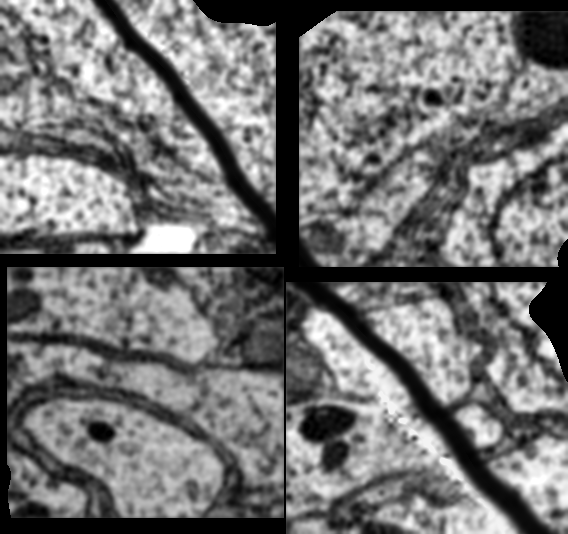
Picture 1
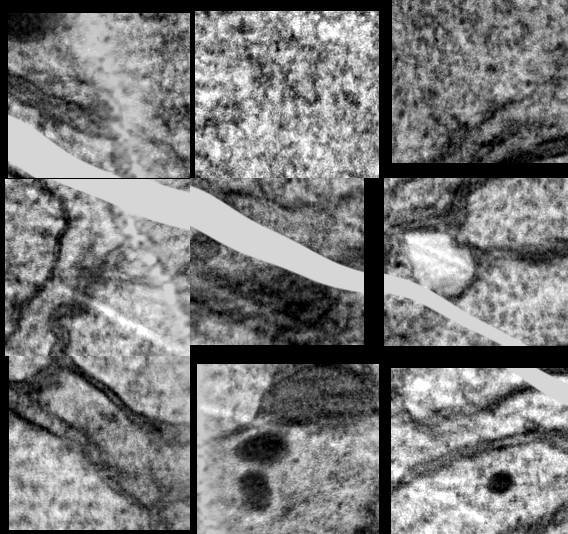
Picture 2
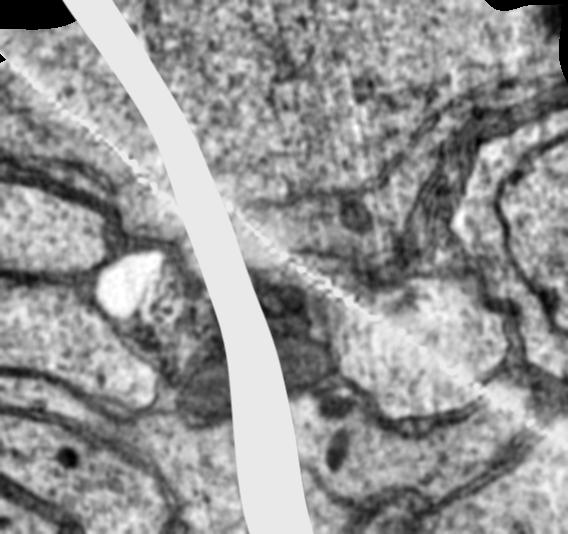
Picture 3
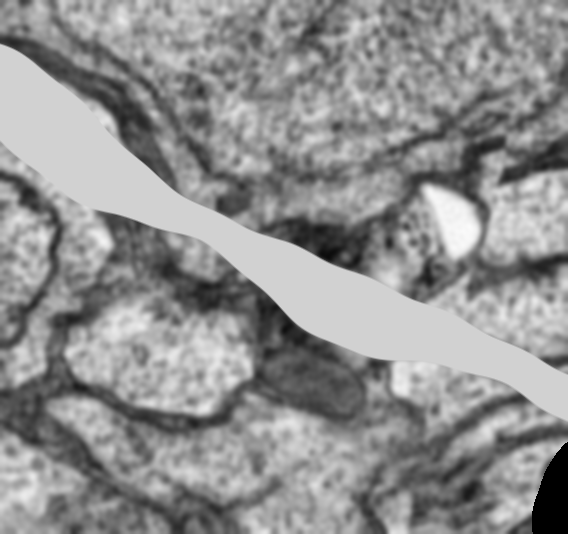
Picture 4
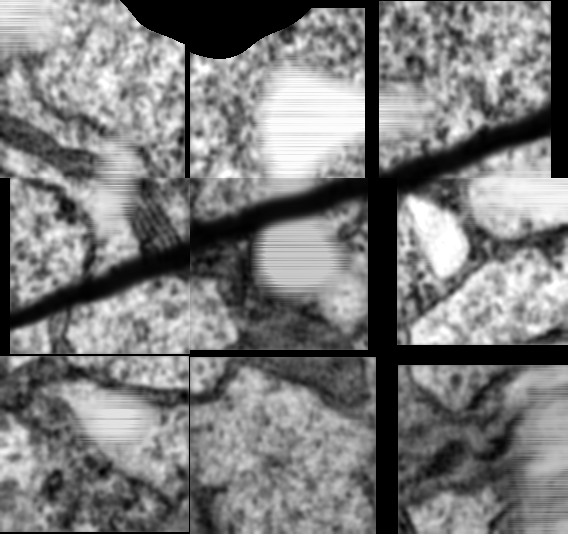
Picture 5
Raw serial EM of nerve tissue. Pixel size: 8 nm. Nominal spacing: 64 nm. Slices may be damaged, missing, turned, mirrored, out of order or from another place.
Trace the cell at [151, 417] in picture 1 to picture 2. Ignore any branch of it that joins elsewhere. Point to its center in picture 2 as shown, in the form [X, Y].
[440, 527]

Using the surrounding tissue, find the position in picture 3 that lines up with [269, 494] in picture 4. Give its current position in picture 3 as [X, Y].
[322, 491]

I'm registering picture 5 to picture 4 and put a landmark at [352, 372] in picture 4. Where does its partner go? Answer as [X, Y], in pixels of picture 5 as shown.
[343, 336]

